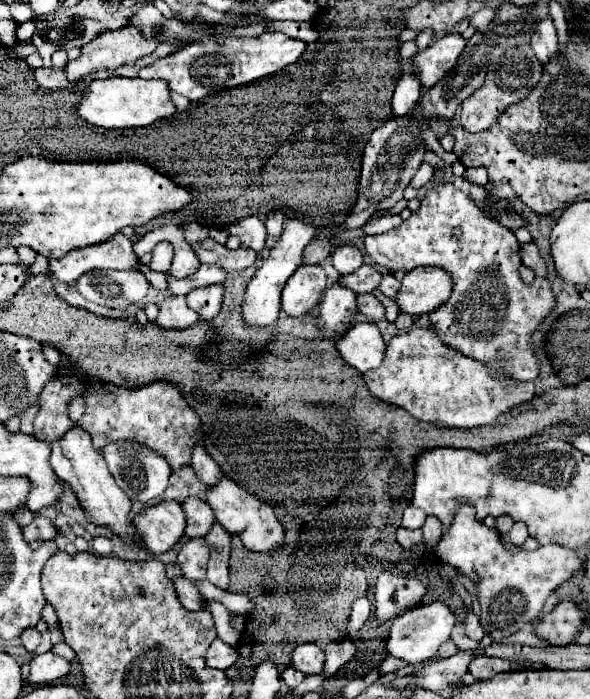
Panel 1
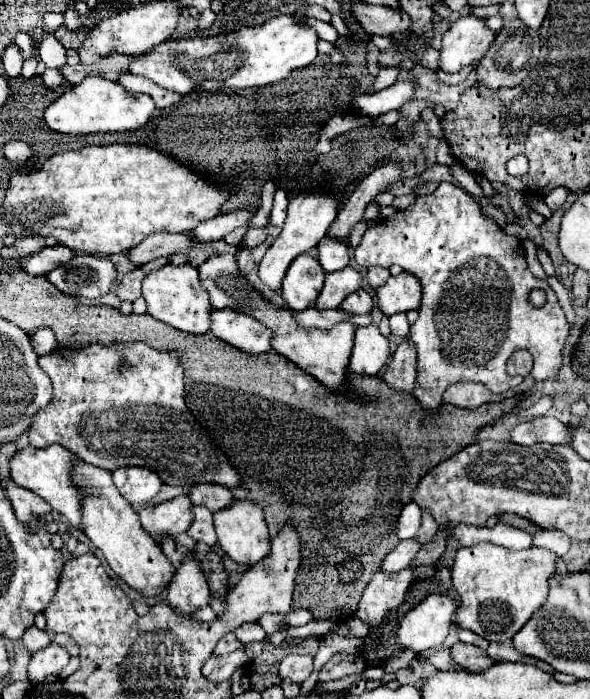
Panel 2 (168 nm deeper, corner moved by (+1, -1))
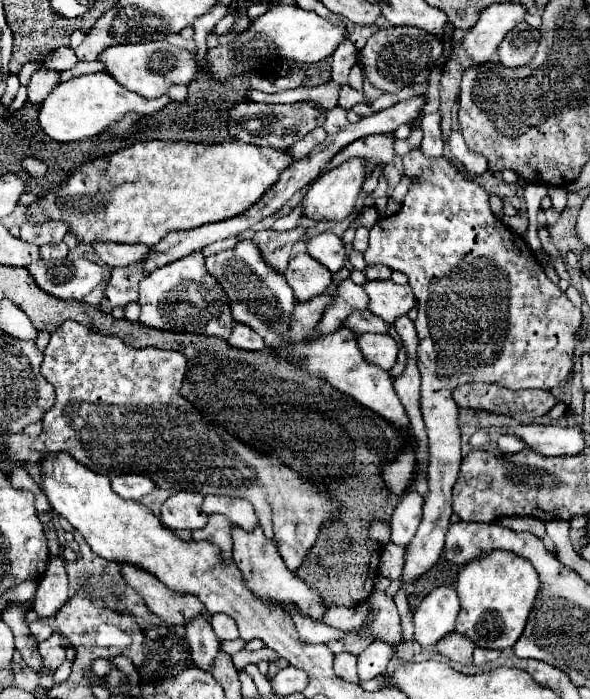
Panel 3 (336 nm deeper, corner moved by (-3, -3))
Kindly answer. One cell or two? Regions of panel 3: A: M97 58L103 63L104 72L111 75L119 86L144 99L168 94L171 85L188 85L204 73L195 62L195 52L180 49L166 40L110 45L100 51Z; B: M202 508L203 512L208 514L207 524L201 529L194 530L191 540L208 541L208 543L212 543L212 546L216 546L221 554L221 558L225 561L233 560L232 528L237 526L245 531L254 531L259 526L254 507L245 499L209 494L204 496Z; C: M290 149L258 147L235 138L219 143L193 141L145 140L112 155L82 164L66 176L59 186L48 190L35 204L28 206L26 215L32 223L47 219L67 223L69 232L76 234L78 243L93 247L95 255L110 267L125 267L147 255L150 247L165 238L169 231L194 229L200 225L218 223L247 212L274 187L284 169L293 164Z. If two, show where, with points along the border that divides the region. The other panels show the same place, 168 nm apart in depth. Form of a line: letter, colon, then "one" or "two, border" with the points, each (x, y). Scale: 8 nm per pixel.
A: one
B: two, border (208, 515), (212, 513), (222, 514), (230, 520), (233, 526)
C: two, border (89, 243), (96, 241), (138, 242), (145, 244), (149, 248)

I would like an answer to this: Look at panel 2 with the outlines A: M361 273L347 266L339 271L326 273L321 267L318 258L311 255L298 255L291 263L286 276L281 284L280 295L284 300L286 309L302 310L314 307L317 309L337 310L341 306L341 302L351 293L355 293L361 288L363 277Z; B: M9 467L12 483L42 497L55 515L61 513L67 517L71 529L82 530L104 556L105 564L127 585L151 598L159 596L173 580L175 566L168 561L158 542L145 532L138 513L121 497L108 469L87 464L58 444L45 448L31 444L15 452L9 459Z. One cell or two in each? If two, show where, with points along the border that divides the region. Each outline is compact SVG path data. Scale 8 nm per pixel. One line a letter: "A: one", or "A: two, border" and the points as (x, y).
A: two, border (326, 273), (322, 286), (316, 296), (315, 305)
B: two, border (75, 456), (73, 467), (69, 473), (69, 480), (81, 498), (82, 529)

